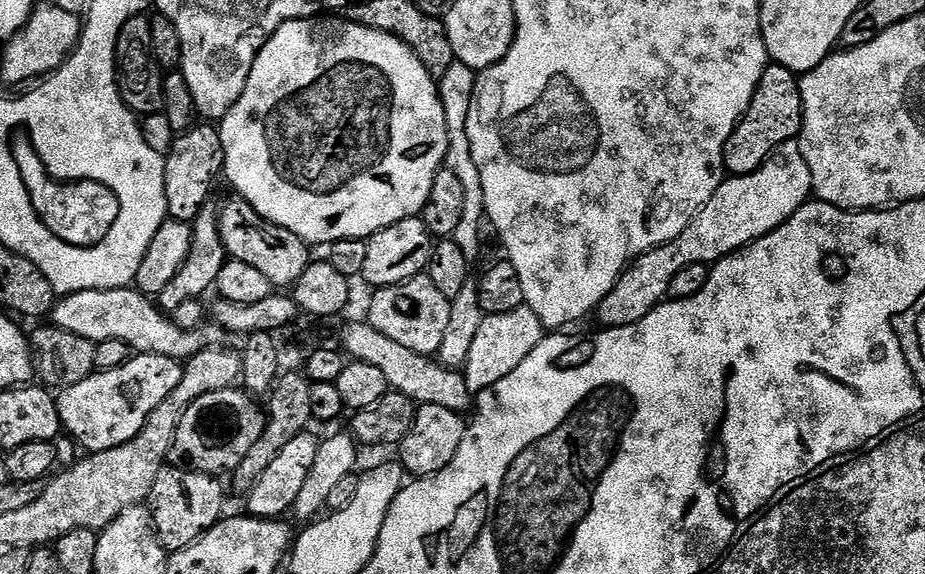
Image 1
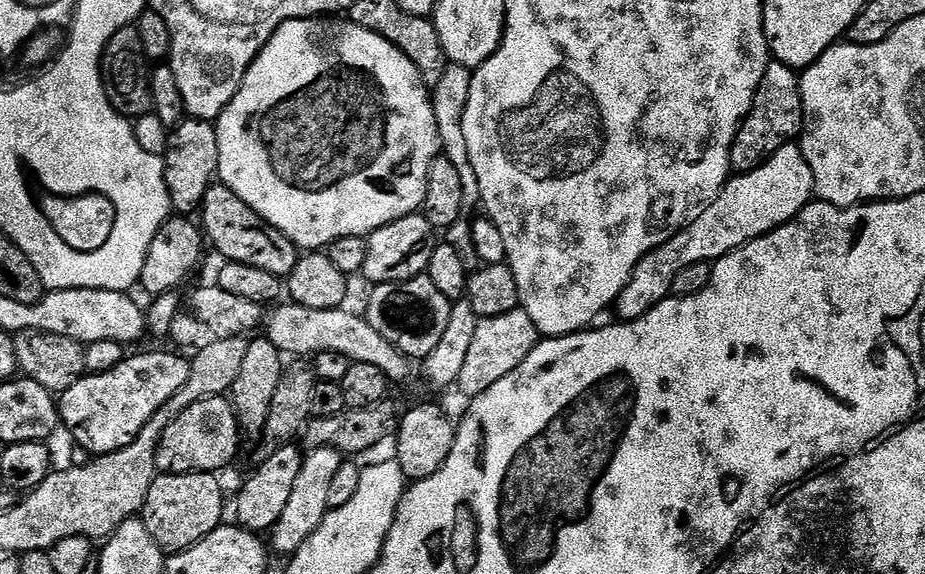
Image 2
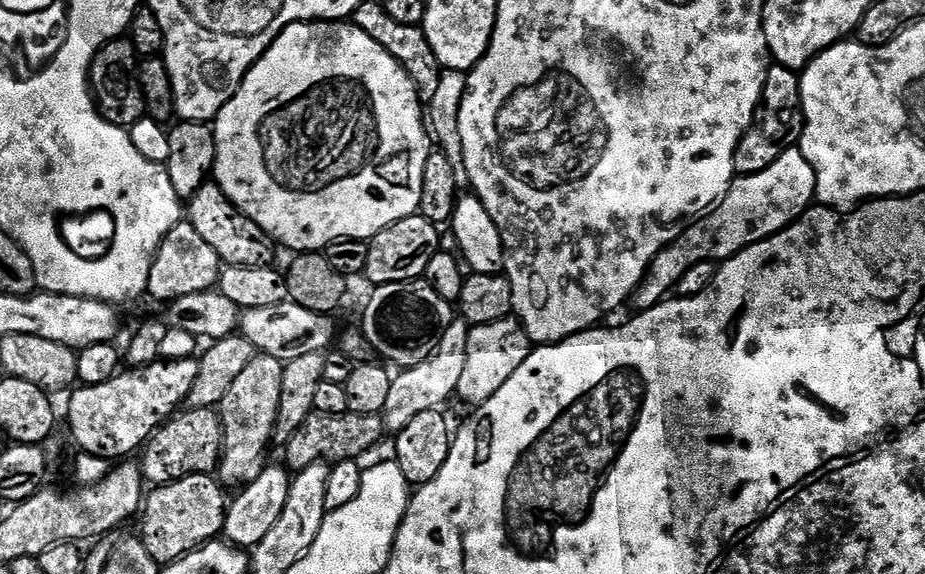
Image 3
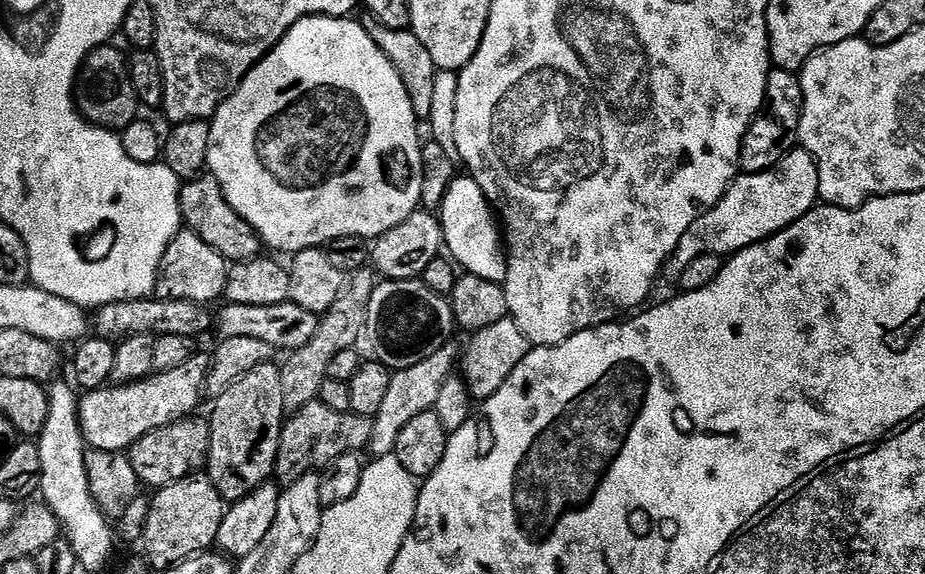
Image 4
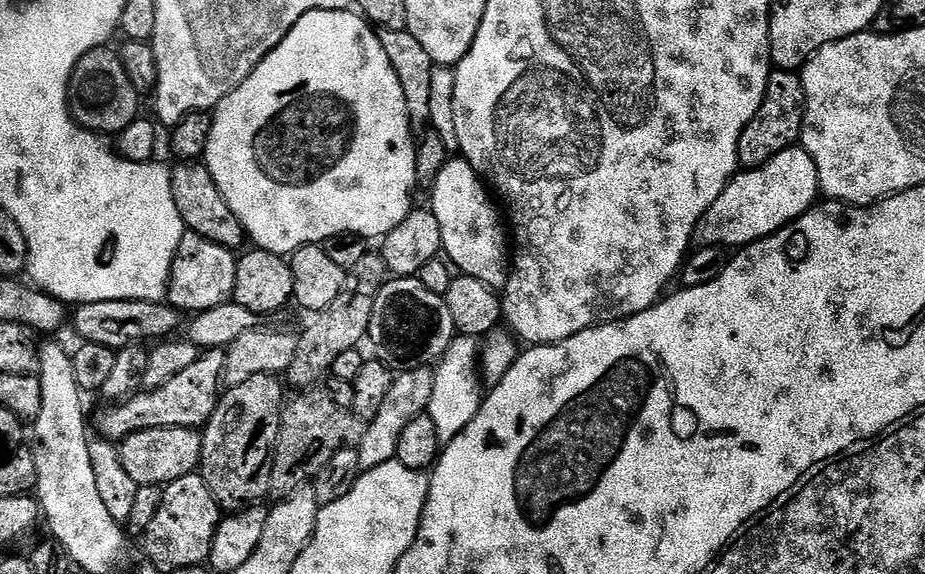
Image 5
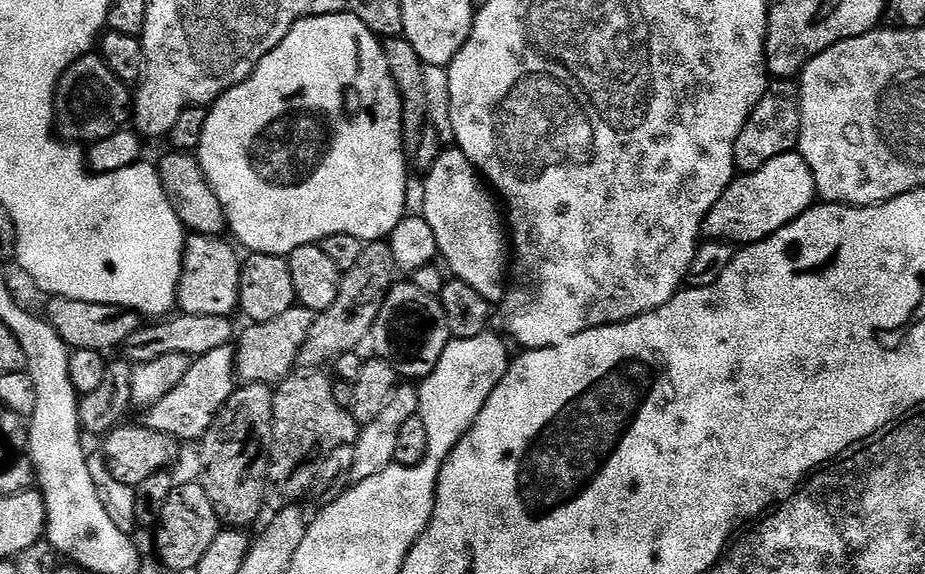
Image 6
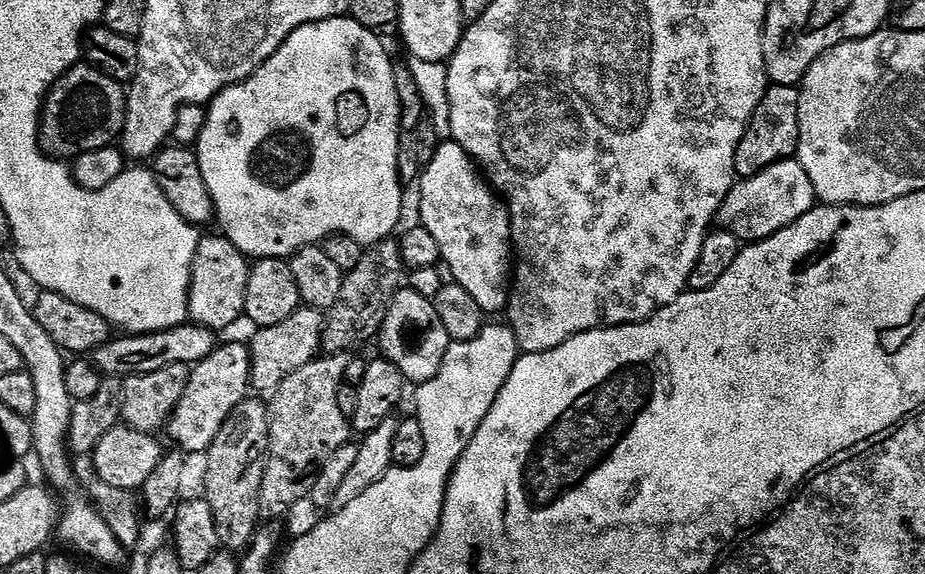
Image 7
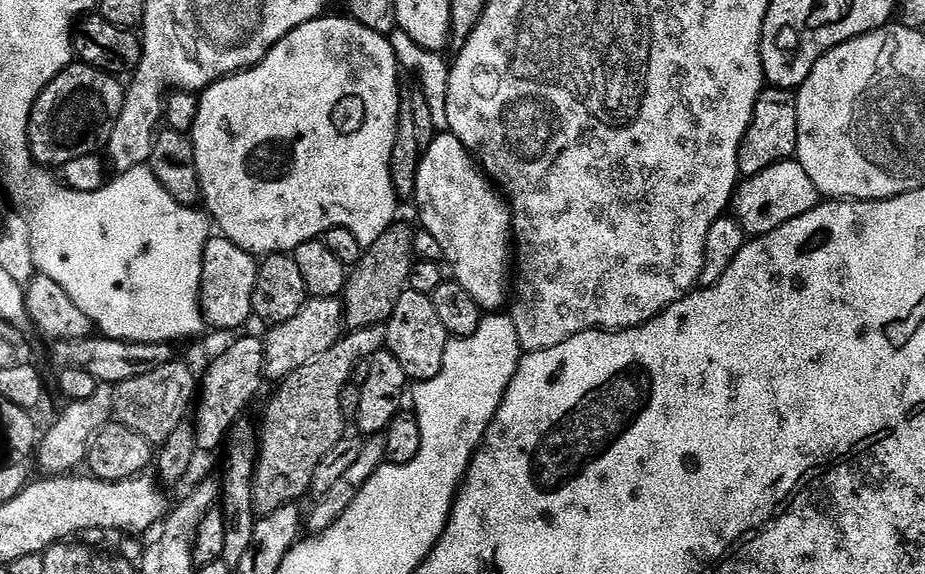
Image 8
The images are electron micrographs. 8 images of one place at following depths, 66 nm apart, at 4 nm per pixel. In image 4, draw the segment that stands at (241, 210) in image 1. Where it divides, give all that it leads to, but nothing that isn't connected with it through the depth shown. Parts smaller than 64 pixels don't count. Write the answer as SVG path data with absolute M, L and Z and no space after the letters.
M200 174L180 186L180 218L202 242L214 246L229 262L254 260L261 255L262 241L224 197L222 186L211 174Z

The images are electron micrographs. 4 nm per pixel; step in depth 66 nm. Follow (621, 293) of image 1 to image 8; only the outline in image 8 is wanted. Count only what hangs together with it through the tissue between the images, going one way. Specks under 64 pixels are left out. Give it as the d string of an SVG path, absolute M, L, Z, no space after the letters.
M795 159L783 160L780 164L747 177L733 195L730 212L742 226L745 237L755 238L770 234L778 230L778 226L786 226L786 222L814 210L821 200L820 191L814 182L810 182L810 174L802 170L799 162Z

